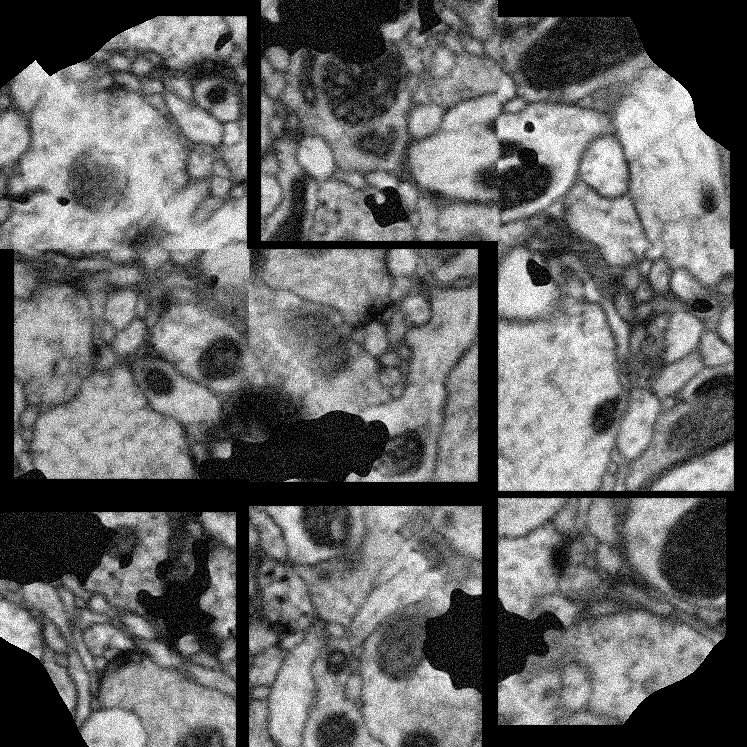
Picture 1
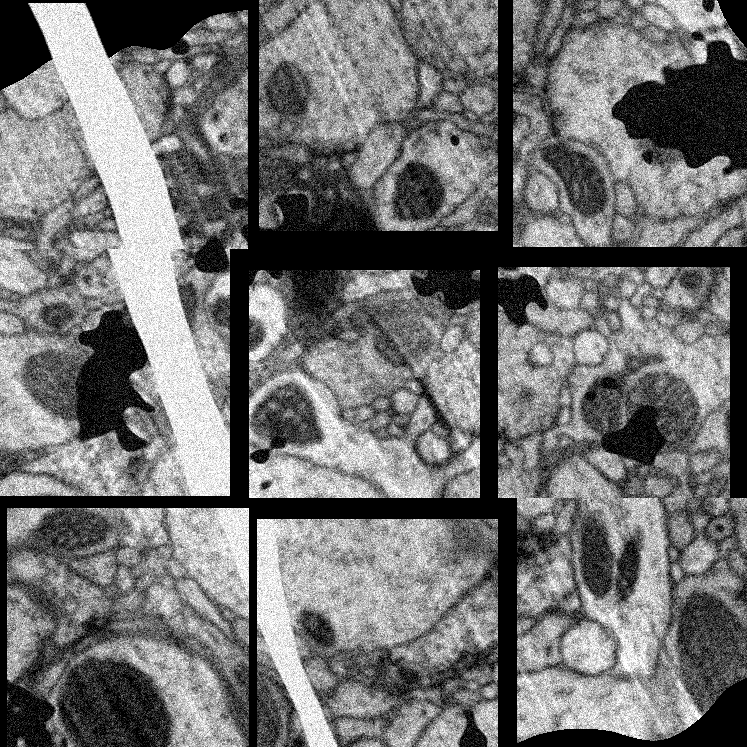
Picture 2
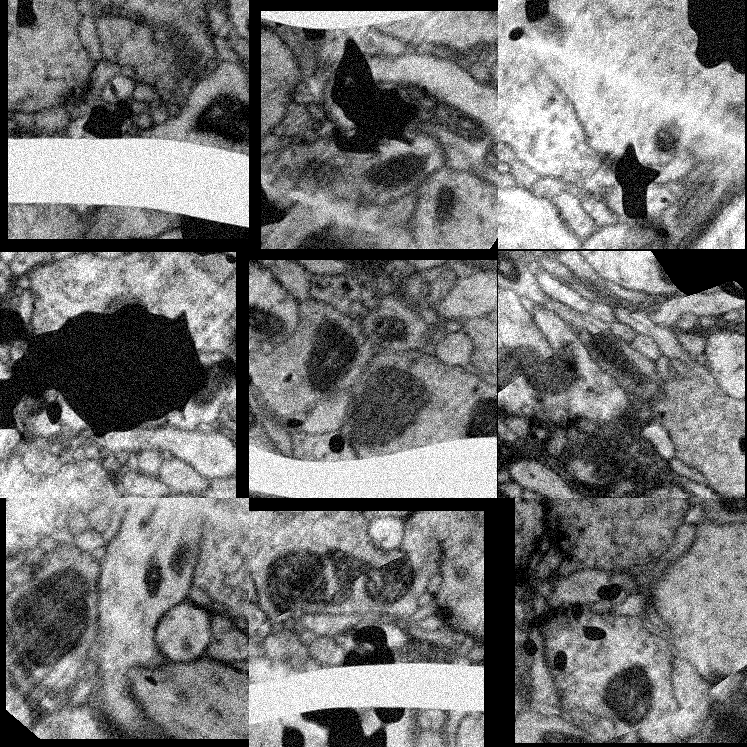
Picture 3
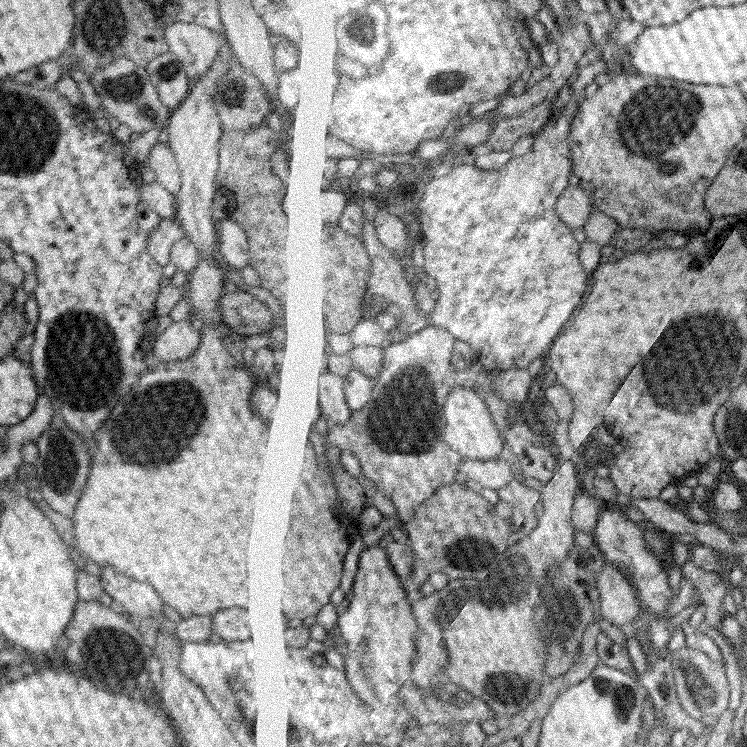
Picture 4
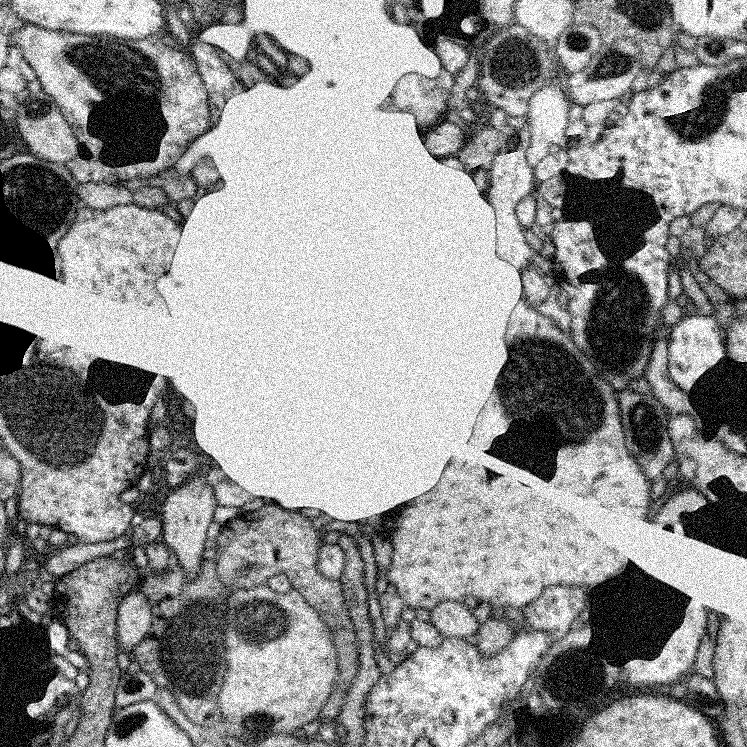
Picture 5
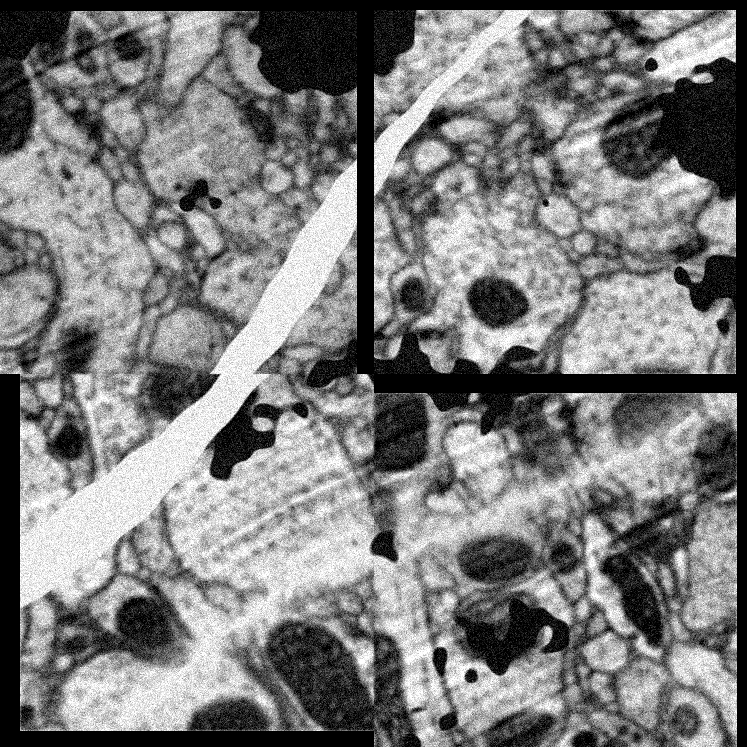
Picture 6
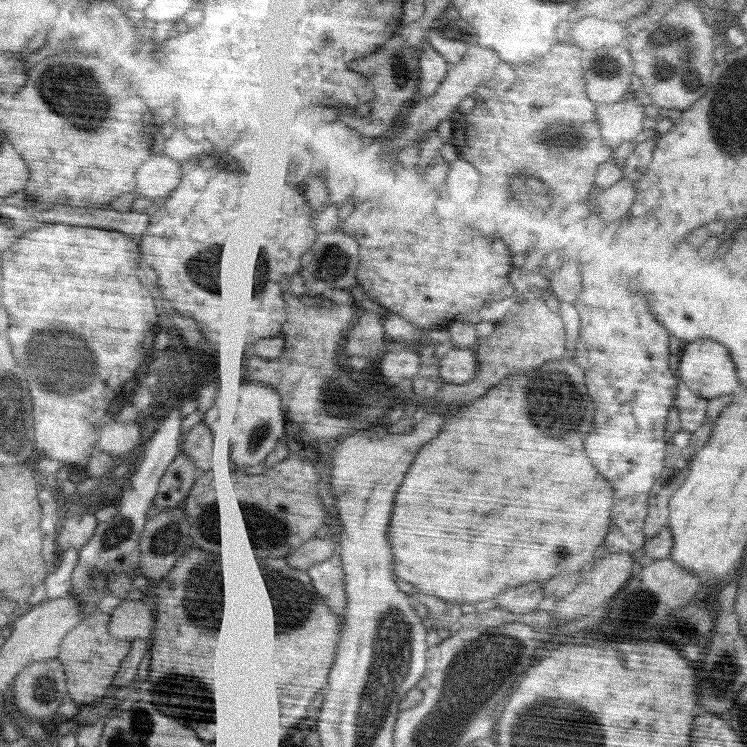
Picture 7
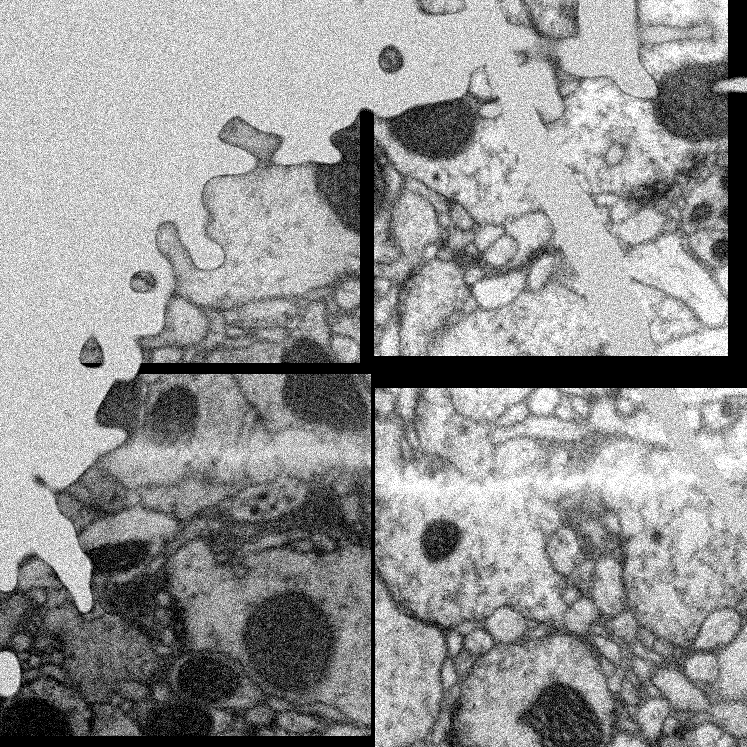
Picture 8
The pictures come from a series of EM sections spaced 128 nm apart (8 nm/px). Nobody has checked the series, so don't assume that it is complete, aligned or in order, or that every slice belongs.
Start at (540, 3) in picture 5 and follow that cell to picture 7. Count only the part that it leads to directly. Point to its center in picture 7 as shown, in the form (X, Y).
(590, 33)

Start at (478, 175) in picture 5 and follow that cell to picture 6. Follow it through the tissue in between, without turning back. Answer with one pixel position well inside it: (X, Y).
(205, 230)

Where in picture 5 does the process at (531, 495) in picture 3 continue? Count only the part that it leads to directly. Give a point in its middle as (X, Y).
(235, 490)

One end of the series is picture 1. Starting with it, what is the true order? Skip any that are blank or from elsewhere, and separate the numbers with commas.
1, 2, 3, 7, 6, 8, 4, 5

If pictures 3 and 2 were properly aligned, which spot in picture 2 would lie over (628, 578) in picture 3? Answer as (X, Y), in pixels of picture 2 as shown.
(441, 80)

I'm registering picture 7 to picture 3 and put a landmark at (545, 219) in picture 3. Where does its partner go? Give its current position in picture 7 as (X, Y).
(693, 509)

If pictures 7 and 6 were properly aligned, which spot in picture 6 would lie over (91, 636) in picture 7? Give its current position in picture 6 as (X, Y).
(639, 665)

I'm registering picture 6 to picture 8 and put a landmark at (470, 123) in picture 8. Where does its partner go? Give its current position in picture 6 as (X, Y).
(68, 310)

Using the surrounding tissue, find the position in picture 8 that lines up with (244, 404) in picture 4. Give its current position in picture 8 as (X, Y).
(349, 271)

